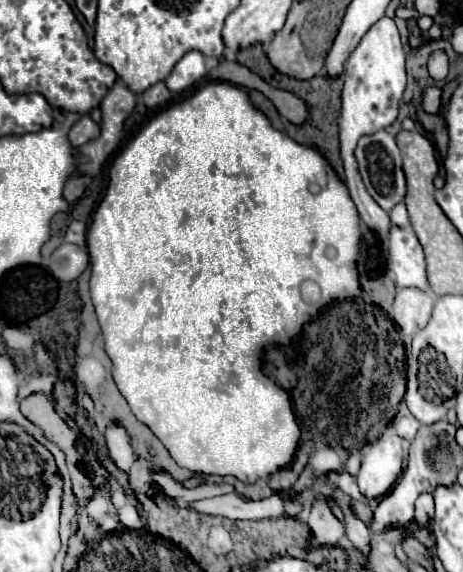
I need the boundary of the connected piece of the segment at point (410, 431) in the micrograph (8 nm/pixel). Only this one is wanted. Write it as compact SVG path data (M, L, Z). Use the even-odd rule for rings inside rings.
M412 415L396 419L396 423L394 423L394 425L396 425L396 433L398 433L400 437L408 439L408 441L412 441L412 439L414 439L414 435L416 435L416 431L418 431L418 427L420 427L420 423L418 423Z

